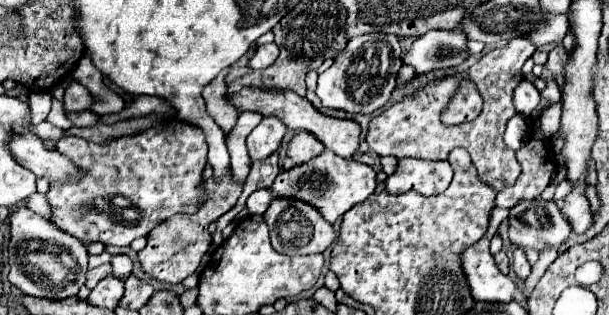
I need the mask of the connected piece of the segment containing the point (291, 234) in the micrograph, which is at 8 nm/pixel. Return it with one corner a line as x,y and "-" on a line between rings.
273,199
263,217
271,233
273,249
285,255
323,253
335,239
333,225
325,221
323,215
315,207
309,207
309,203
301,203
295,199

